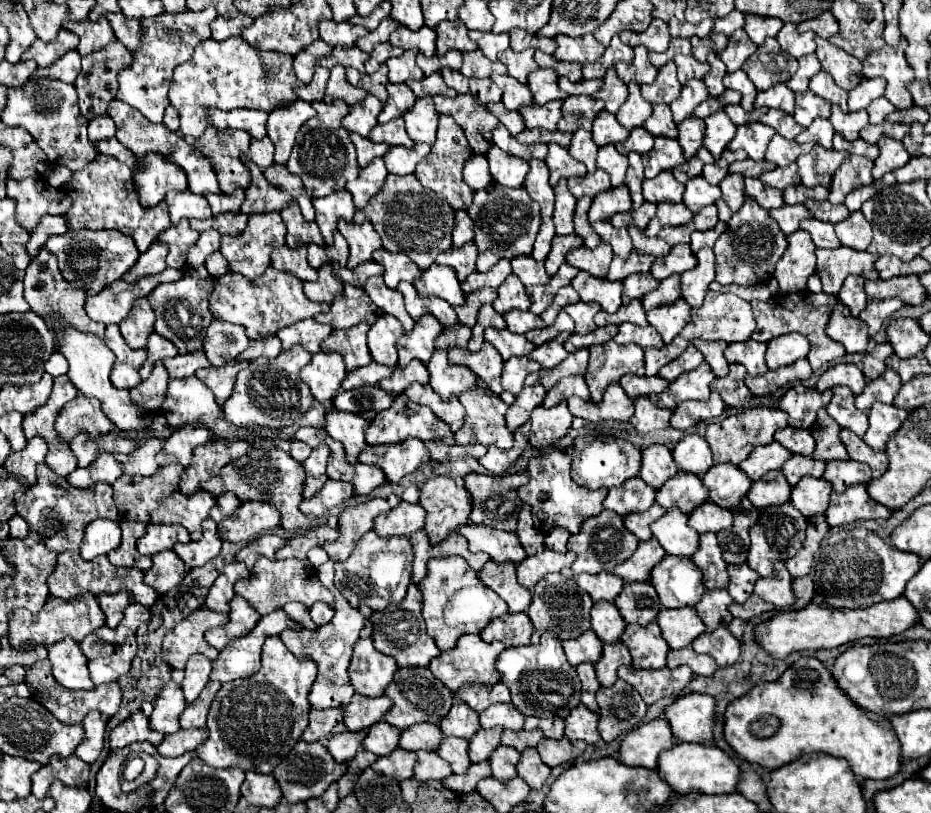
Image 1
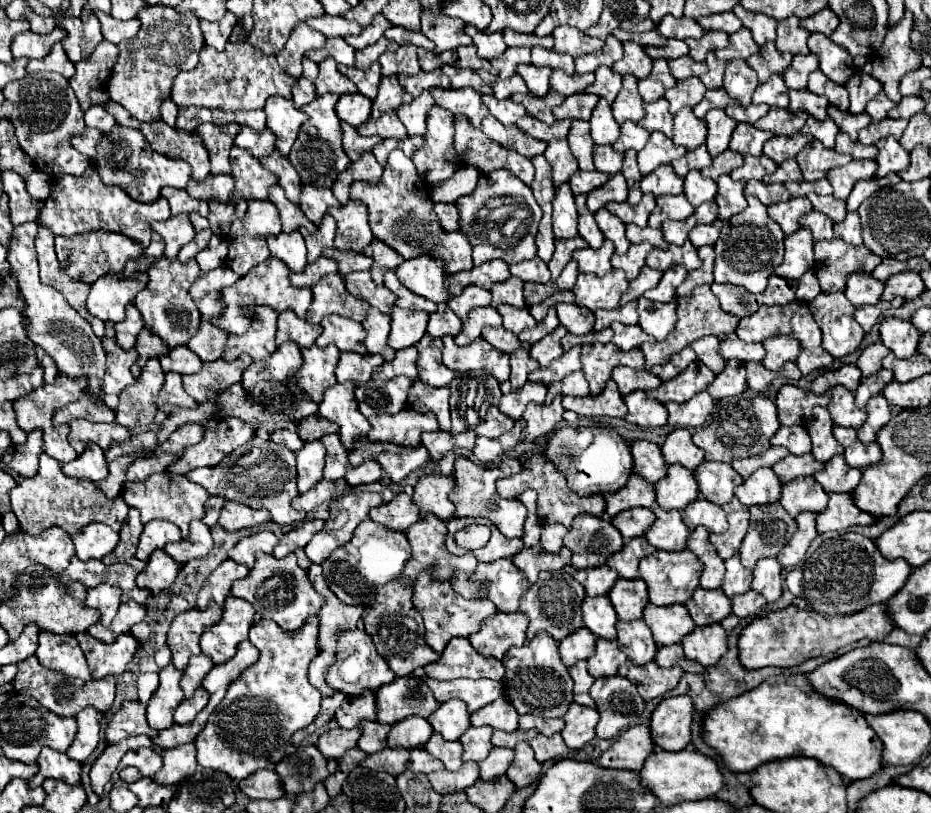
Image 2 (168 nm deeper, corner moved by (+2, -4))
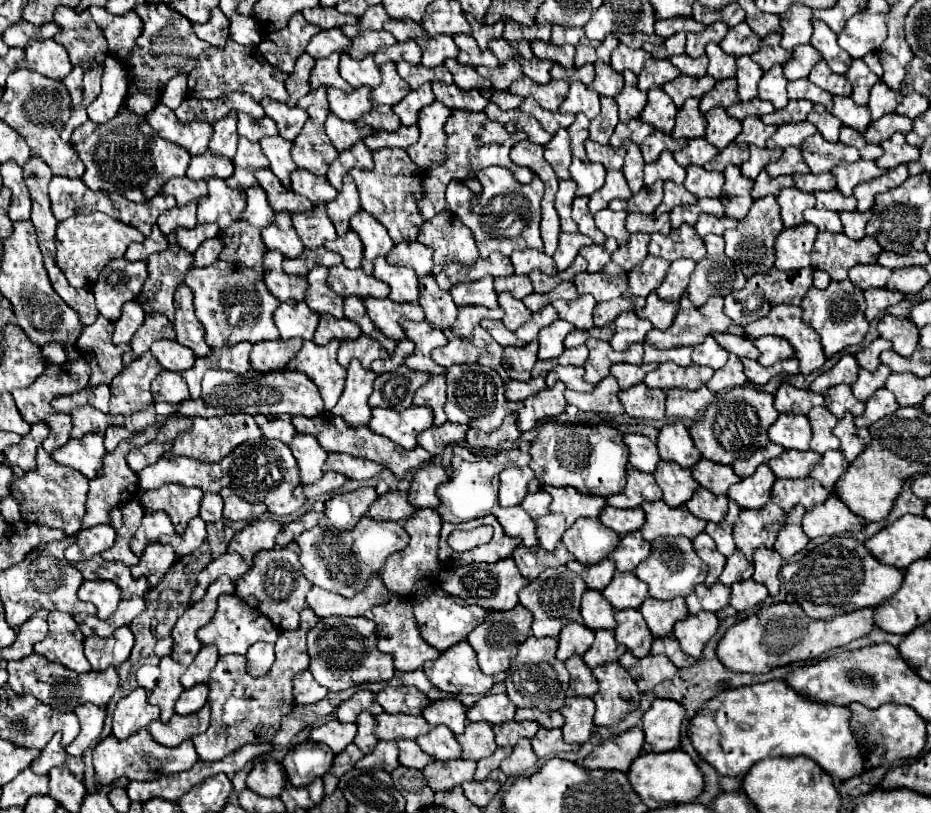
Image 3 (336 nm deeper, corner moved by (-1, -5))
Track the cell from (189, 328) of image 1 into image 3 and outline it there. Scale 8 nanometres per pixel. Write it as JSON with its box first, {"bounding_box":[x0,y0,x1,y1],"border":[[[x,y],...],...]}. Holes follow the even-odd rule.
{"bounding_box":[136,233,196,323],"border":[[[172,233],[172,237],[168,237],[168,249],[164,253],[148,257],[146,263],[148,263],[148,279],[136,301],[142,305],[144,313],[162,313],[170,319],[170,323],[174,323],[174,291],[184,283],[186,273],[196,267],[194,255],[180,249],[180,245],[176,243],[176,235]]]}

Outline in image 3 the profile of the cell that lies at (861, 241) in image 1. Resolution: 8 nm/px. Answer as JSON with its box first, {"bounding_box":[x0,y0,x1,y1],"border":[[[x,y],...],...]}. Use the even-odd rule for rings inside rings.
{"bounding_box":[840,211,872,239],"border":[[[852,211],[852,213],[840,213],[840,219],[842,219],[842,225],[844,225],[844,233],[850,237],[850,239],[862,239],[866,235],[864,227],[868,223],[868,219],[872,217],[872,211],[866,211],[866,213],[860,213],[860,211]]]}

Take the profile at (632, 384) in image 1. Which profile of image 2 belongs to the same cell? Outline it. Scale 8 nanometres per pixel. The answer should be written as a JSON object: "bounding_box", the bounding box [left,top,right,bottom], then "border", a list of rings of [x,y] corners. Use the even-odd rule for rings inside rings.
{"bounding_box":[611,366,661,396],"border":[[[617,366],[611,372],[611,378],[617,382],[621,396],[625,396],[633,390],[651,390],[661,384],[659,376],[651,374],[649,370],[633,370],[627,366]]]}

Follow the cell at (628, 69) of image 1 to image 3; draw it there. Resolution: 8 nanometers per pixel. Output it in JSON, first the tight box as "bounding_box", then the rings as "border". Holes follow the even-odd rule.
{"bounding_box":[610,45,652,73],"border":[[[618,45],[614,51],[612,51],[612,61],[610,65],[620,65],[620,67],[612,67],[616,69],[618,73],[622,71],[632,71],[632,73],[640,73],[642,71],[642,65],[650,59],[652,55],[646,53],[644,49],[630,49],[626,45]]]}

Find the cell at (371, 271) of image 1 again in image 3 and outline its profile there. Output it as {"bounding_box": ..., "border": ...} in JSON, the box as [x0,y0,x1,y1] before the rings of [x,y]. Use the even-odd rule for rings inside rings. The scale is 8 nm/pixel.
{"bounding_box":[324,231,364,269],"border":[[[350,231],[344,237],[338,237],[336,241],[326,241],[324,247],[328,251],[340,253],[342,259],[344,259],[344,265],[348,269],[360,269],[360,263],[362,263],[362,257],[364,257],[364,245],[354,231]]]}

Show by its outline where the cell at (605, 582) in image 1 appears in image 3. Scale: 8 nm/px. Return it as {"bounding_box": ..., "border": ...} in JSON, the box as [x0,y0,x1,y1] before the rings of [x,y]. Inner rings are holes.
{"bounding_box":[568,559,616,591],"border":[[[604,559],[600,565],[592,565],[592,567],[580,565],[578,561],[570,561],[568,569],[576,571],[576,575],[580,575],[584,579],[588,589],[594,589],[594,591],[602,591],[612,581],[612,577],[616,573],[612,559]]]}

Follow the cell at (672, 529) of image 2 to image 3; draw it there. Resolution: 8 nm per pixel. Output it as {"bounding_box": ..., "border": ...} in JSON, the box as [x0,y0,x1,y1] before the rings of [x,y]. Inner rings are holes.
{"bounding_box":[642,501,706,541],"border":[[[664,501],[642,505],[646,511],[646,525],[642,535],[646,541],[654,541],[656,537],[678,537],[684,535],[694,539],[698,533],[704,531],[706,523],[698,517],[692,517],[684,505],[670,509]]]}

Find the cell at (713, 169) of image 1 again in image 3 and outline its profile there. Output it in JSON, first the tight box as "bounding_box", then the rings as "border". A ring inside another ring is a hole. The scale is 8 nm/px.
{"bounding_box":[714,143,748,171],"border":[[[732,143],[732,145],[728,145],[724,151],[720,151],[720,153],[716,155],[716,167],[714,167],[714,169],[724,171],[728,165],[740,167],[746,159],[748,159],[748,147],[746,147],[746,145],[736,145],[736,143]]]}

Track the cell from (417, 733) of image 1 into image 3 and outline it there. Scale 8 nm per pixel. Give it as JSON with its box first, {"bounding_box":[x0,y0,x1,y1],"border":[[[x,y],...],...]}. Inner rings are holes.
{"bounding_box":[376,713,430,741],"border":[[[380,713],[376,717],[376,737],[390,741],[390,739],[418,739],[430,731],[428,721],[424,717],[412,715],[388,715]]]}

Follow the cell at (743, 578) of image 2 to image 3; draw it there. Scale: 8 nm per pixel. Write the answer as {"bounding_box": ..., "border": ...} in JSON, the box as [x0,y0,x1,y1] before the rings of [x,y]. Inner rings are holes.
{"bounding_box":[720,549,752,587],"border":[[[738,549],[734,551],[734,555],[728,557],[726,567],[720,575],[720,583],[724,583],[726,587],[732,587],[738,581],[746,581],[752,577],[752,563],[744,557],[744,553],[740,553]]]}

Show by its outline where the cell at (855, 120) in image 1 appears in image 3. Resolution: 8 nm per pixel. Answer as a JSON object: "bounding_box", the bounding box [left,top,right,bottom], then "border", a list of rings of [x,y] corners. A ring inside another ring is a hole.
{"bounding_box":[832,97,872,133],"border":[[[834,97],[832,115],[836,115],[846,127],[856,129],[858,133],[864,133],[872,121],[868,109],[856,105],[850,97]]]}

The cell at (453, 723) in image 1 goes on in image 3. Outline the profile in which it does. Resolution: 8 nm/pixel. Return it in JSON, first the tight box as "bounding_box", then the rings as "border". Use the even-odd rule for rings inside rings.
{"bounding_box":[424,699,466,735],"border":[[[446,699],[446,701],[434,701],[424,709],[424,719],[430,725],[446,725],[454,735],[464,733],[466,727],[466,707],[458,699]]]}

